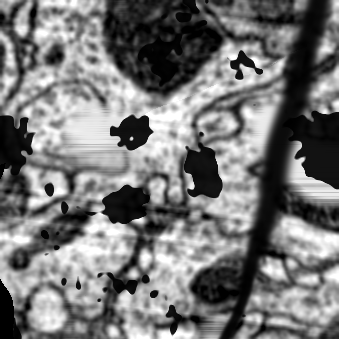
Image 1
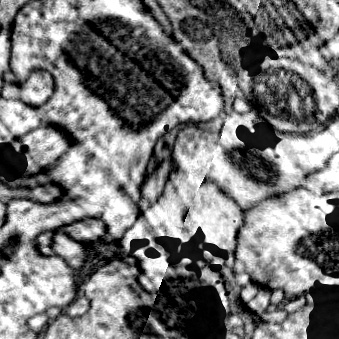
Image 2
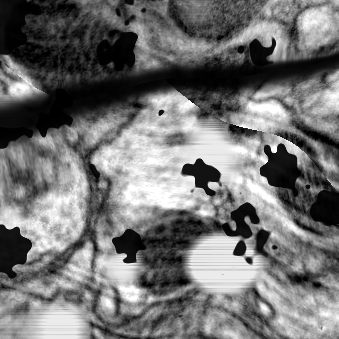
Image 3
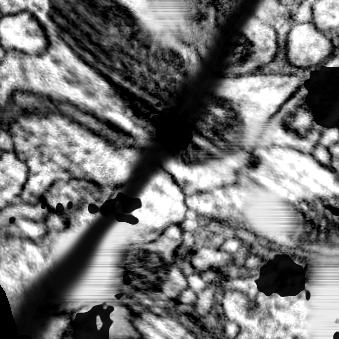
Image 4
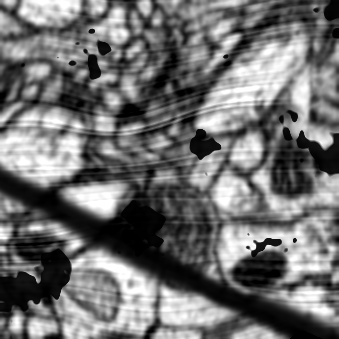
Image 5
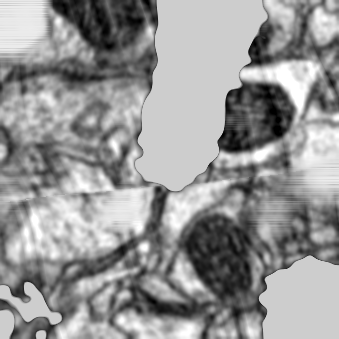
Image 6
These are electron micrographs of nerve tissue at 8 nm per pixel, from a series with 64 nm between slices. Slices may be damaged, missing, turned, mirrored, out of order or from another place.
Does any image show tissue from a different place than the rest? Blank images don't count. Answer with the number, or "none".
5

